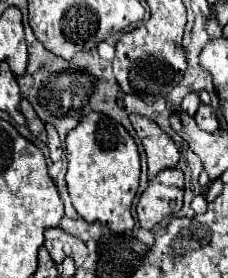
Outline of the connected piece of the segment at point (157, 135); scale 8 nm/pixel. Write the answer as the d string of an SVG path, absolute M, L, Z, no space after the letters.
M130 115L130 123L146 151L150 179L168 167L176 167L180 153L178 153L174 141L154 121L140 117L140 115Z

